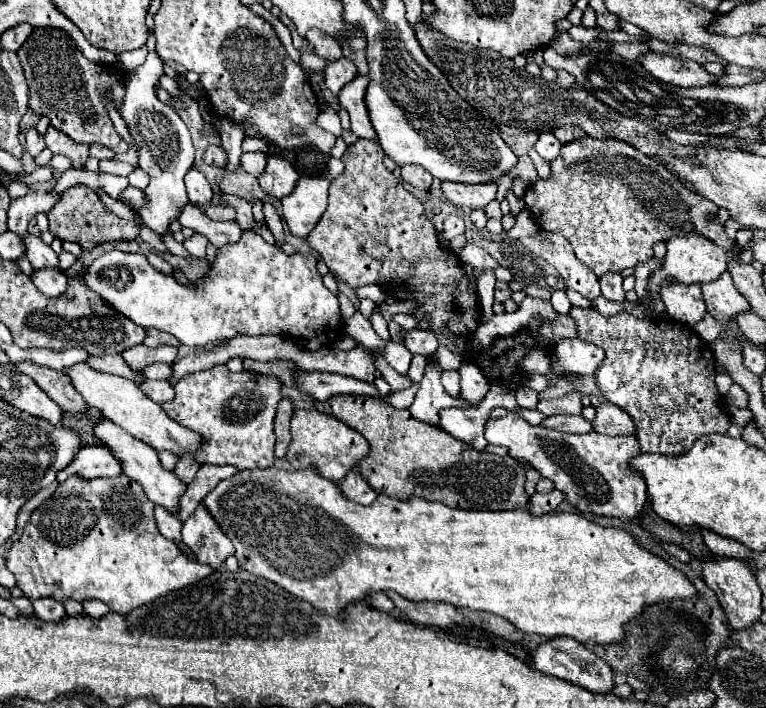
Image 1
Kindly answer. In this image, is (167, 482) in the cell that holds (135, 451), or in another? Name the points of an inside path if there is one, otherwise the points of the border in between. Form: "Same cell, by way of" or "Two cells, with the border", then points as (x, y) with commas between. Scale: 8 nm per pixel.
Same cell, by way of (152, 468)

